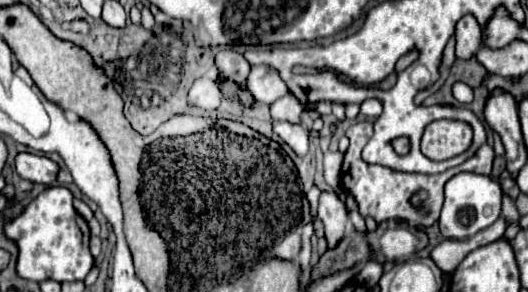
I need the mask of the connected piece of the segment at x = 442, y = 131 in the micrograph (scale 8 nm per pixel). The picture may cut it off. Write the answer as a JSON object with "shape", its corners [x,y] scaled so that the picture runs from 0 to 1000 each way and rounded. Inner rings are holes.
{"shape":[[[862,411],[816,418],[797,466],[797,521],[813,548],[847,548],[884,514],[896,452],[884,425],[881,425],[881,445],[877,432],[869,445],[869,425],[873,418],[862,418]]]}

